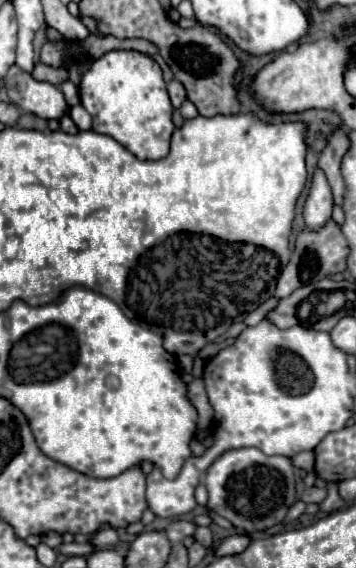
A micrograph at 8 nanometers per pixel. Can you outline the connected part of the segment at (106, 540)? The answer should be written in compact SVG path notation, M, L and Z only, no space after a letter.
M105 527L105 529L99 529L91 541L89 541L95 549L105 549L109 545L115 545L117 543L117 531L113 527Z

